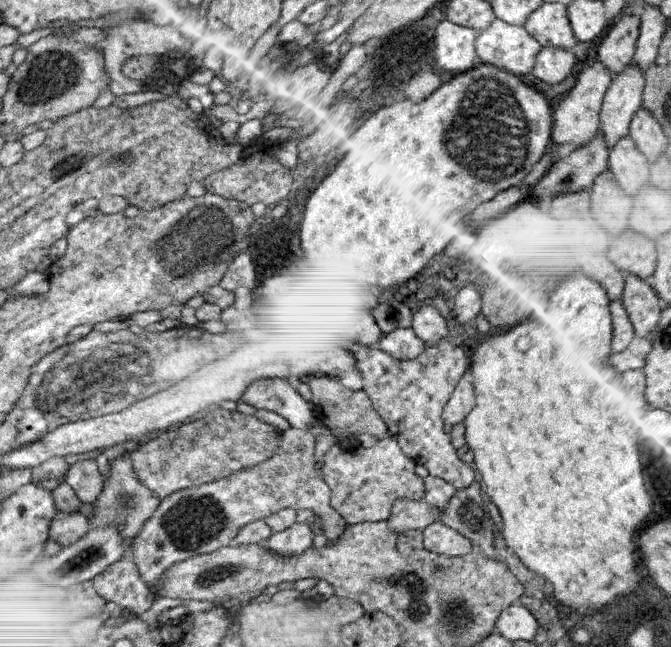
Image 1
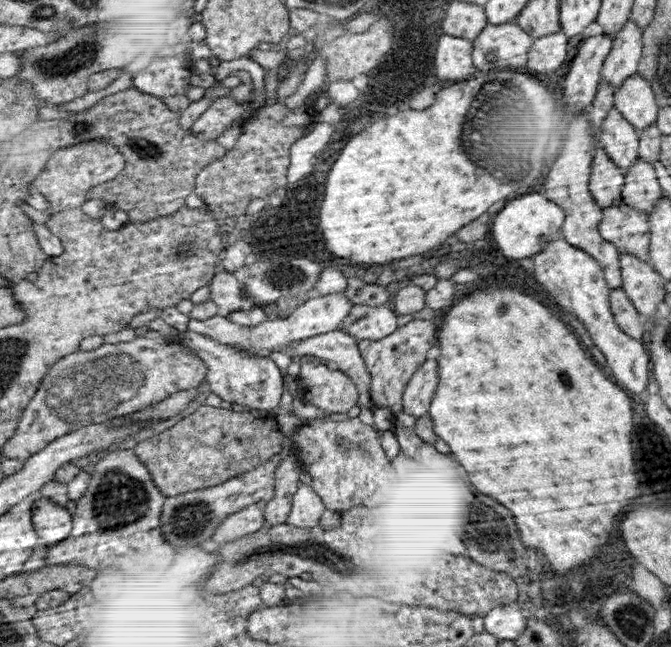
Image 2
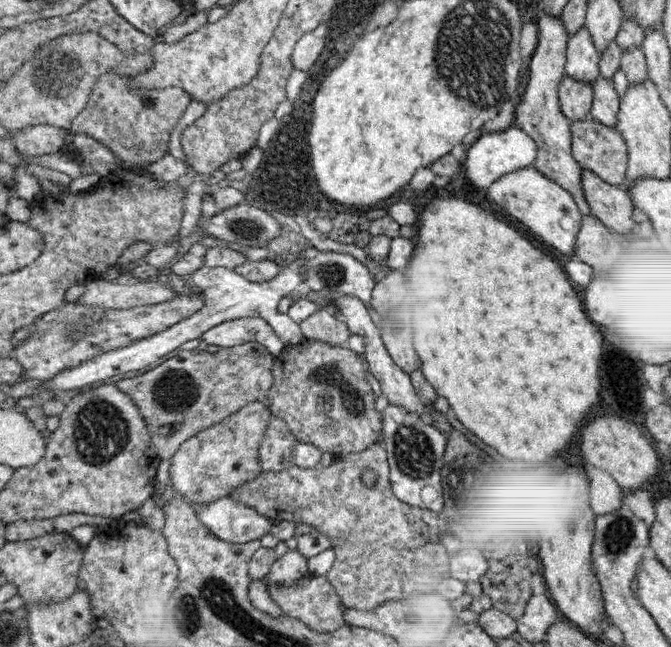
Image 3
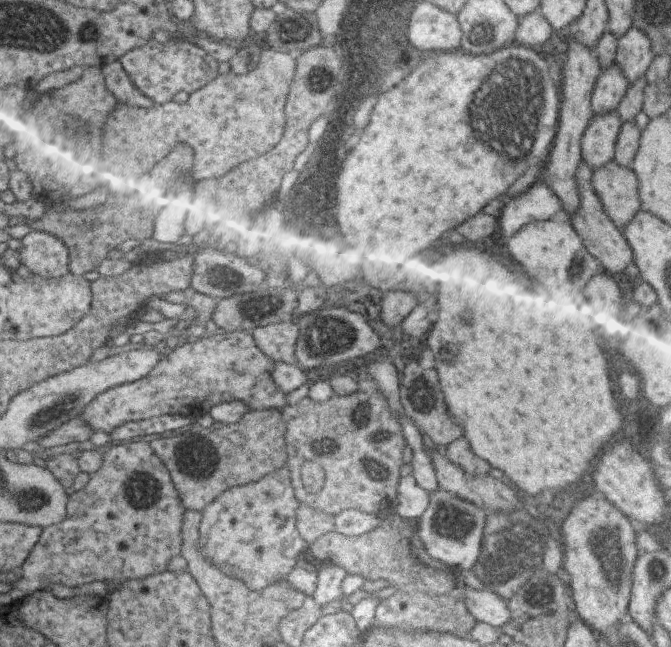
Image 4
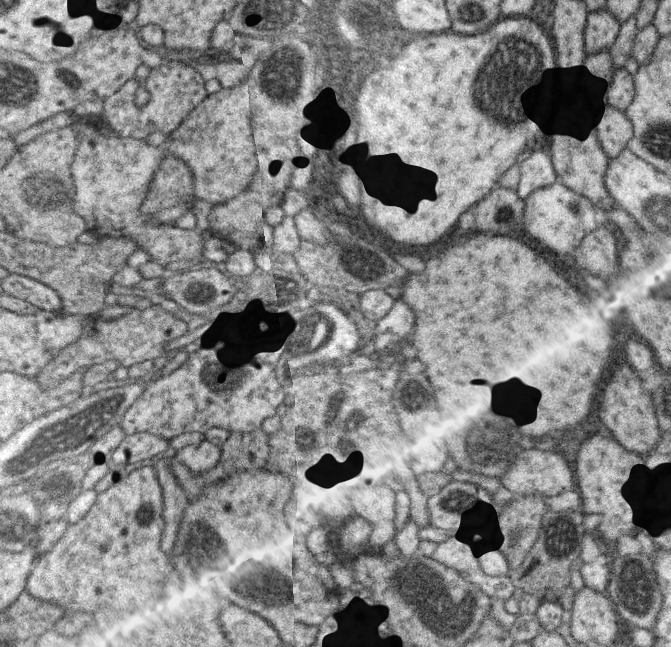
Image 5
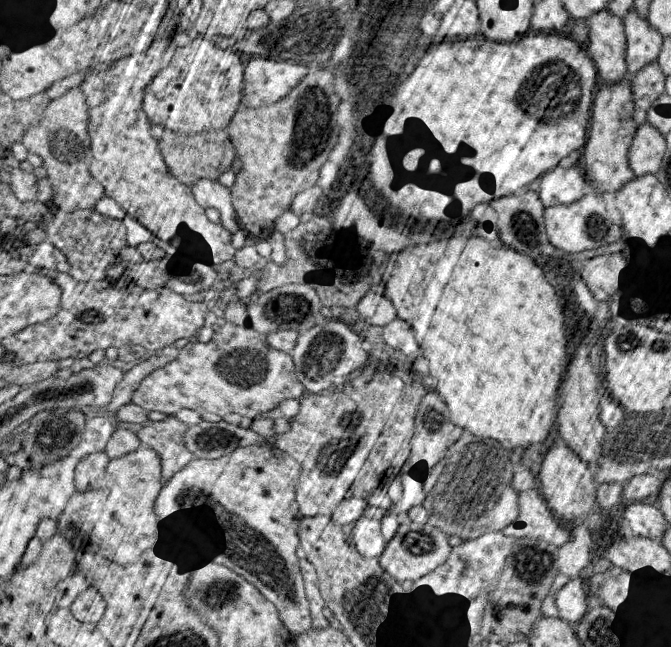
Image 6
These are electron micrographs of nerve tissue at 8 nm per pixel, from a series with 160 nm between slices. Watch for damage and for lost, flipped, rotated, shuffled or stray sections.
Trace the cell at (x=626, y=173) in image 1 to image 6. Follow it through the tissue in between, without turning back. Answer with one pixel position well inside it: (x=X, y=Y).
(x=643, y=43)

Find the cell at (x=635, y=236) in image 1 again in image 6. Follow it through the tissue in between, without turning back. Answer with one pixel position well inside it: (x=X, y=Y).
(x=646, y=150)

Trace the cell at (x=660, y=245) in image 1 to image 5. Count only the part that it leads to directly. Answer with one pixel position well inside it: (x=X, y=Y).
(x=670, y=114)

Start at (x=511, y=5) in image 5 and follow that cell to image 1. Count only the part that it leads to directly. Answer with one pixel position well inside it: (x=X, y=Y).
(x=551, y=65)

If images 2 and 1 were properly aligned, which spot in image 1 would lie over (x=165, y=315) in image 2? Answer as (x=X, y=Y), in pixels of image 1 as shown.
(x=164, y=315)

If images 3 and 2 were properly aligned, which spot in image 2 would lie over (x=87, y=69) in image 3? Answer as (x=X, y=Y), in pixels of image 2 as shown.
(x=104, y=146)

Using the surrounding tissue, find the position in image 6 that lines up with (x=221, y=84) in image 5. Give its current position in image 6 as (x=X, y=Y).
(x=248, y=75)

